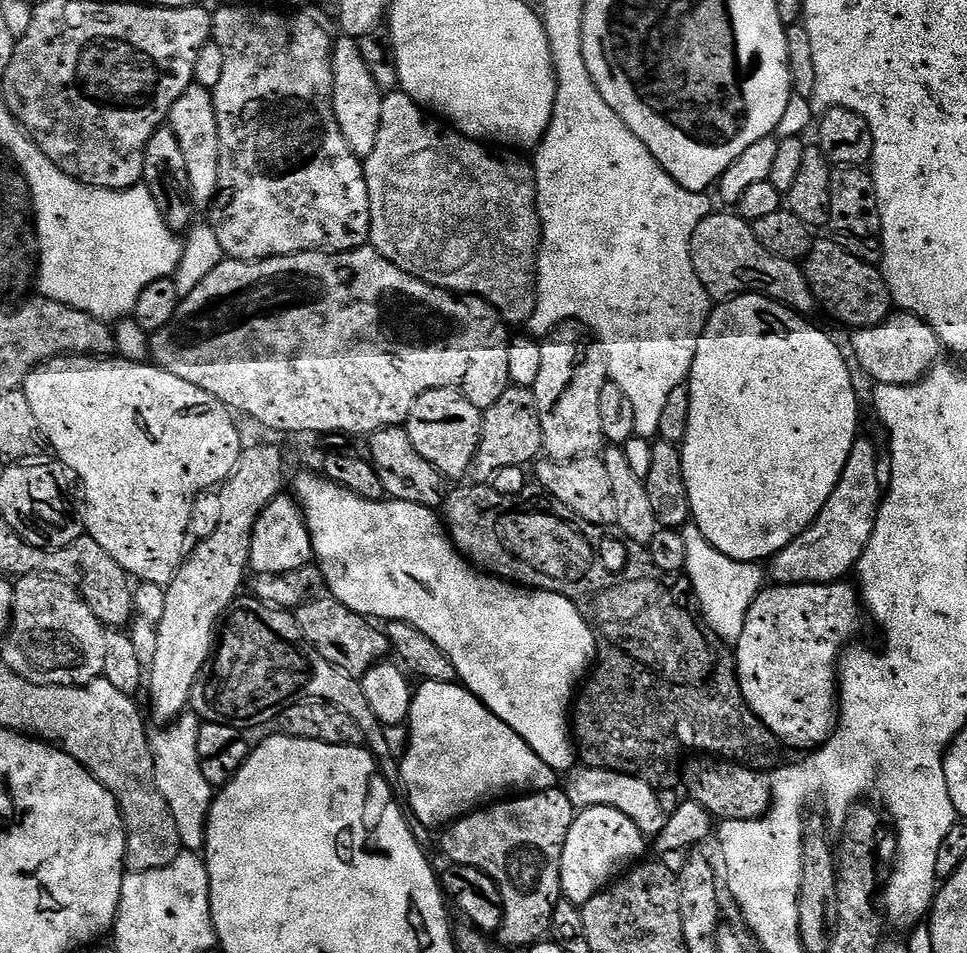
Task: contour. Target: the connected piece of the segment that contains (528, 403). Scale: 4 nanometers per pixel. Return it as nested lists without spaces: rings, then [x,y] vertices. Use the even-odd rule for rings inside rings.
[[[508,387],[502,398],[494,402],[494,406],[483,409],[482,415],[484,425],[474,465],[474,476],[480,479],[477,481],[491,481],[493,473],[502,470],[503,467],[524,468],[528,463],[531,465],[537,459],[535,456],[544,452],[540,411],[532,388]]]

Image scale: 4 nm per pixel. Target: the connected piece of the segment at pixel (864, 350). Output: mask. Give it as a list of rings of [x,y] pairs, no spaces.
[[[893,311],[878,326],[855,329],[851,336],[852,352],[861,370],[876,384],[917,384],[941,359],[942,345],[938,334],[912,312]]]

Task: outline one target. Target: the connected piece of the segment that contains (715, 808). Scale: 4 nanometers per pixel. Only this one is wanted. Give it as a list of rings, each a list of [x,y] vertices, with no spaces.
[[[692,758],[682,768],[682,780],[688,787],[687,799],[698,802],[717,821],[757,820],[772,806],[772,785],[767,775],[744,764],[734,764],[723,758]]]

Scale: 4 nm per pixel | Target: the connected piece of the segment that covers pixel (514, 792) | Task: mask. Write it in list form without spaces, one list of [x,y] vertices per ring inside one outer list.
[[[426,680],[419,686],[421,688],[417,687],[412,697],[412,709],[406,721],[408,746],[399,770],[402,780],[404,776],[408,804],[416,815],[417,825],[429,830],[440,830],[489,802],[557,787],[558,773],[546,766],[546,762],[542,762],[542,758],[530,750],[526,741],[514,729],[506,726],[506,722],[497,718],[473,692],[459,683],[439,684]]]

